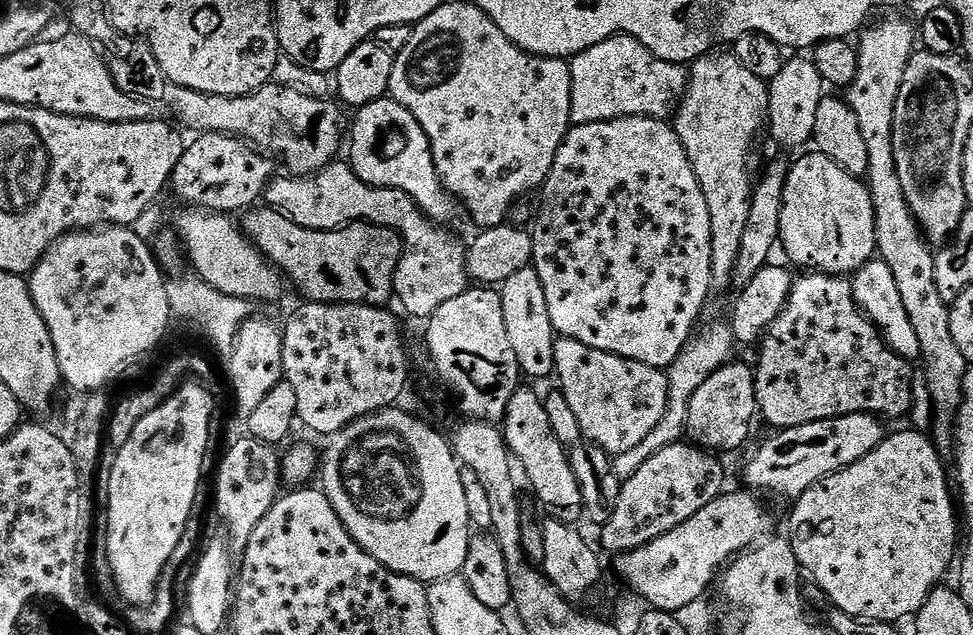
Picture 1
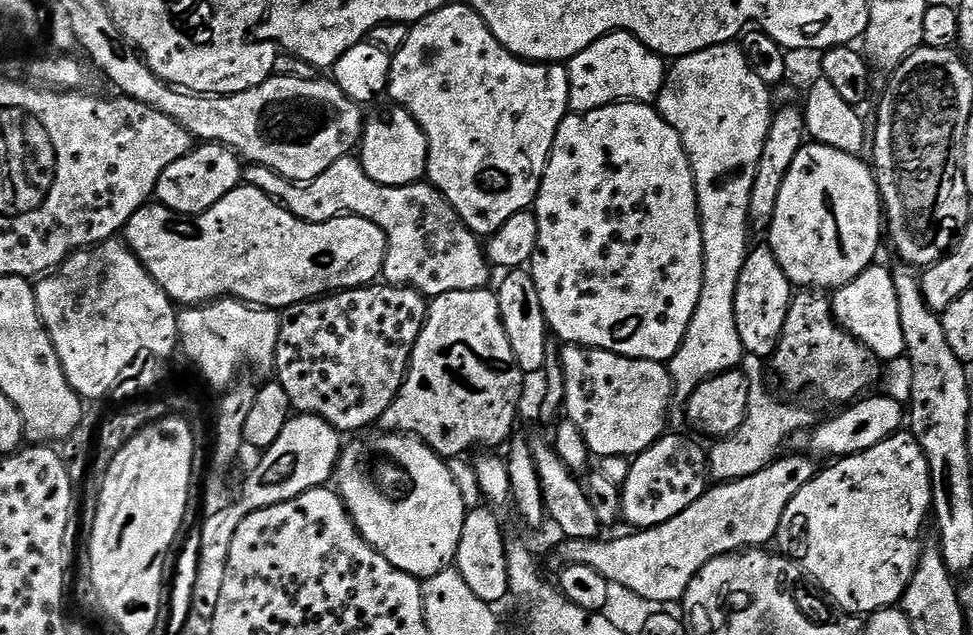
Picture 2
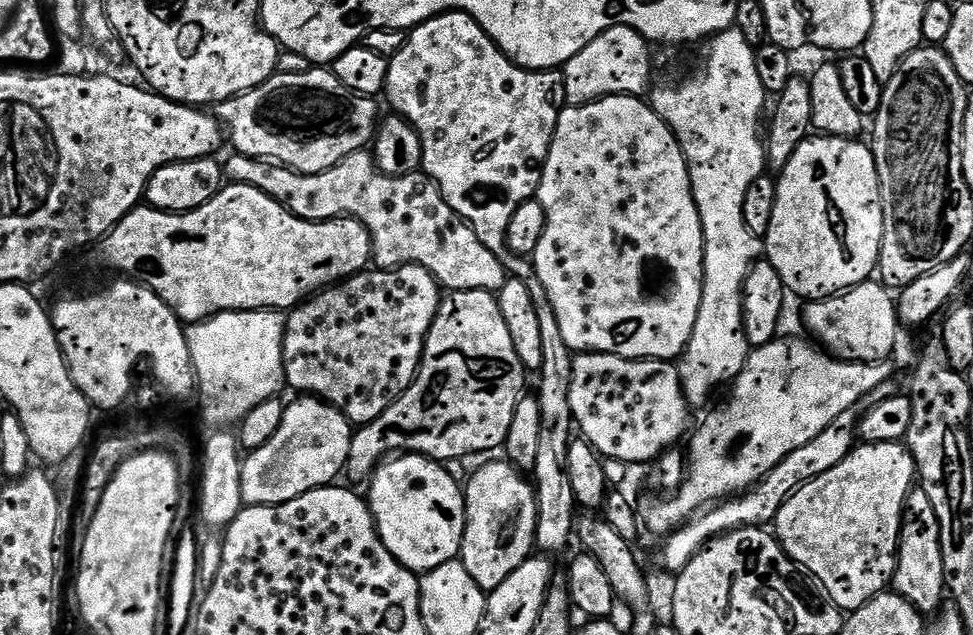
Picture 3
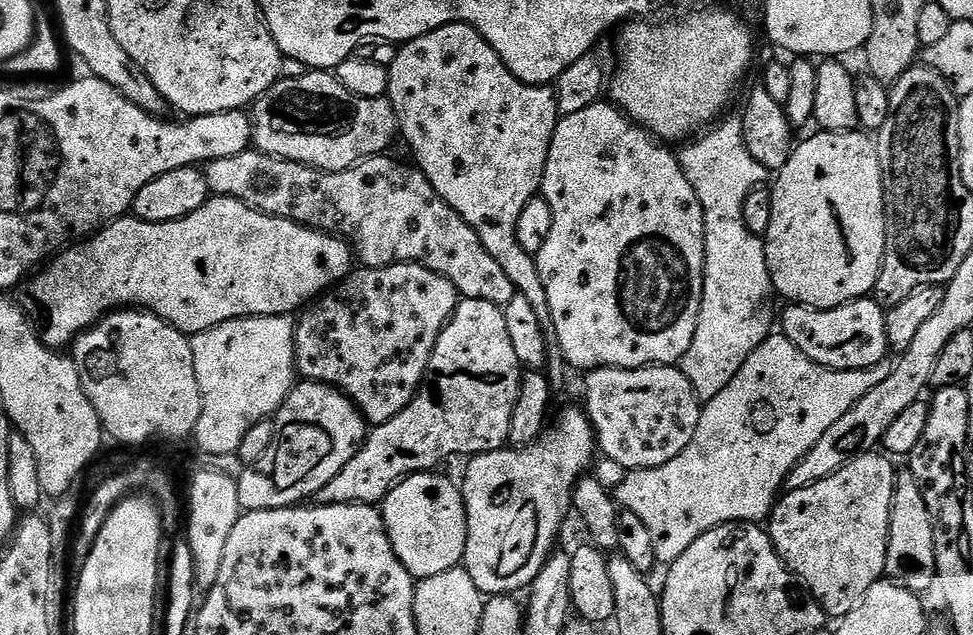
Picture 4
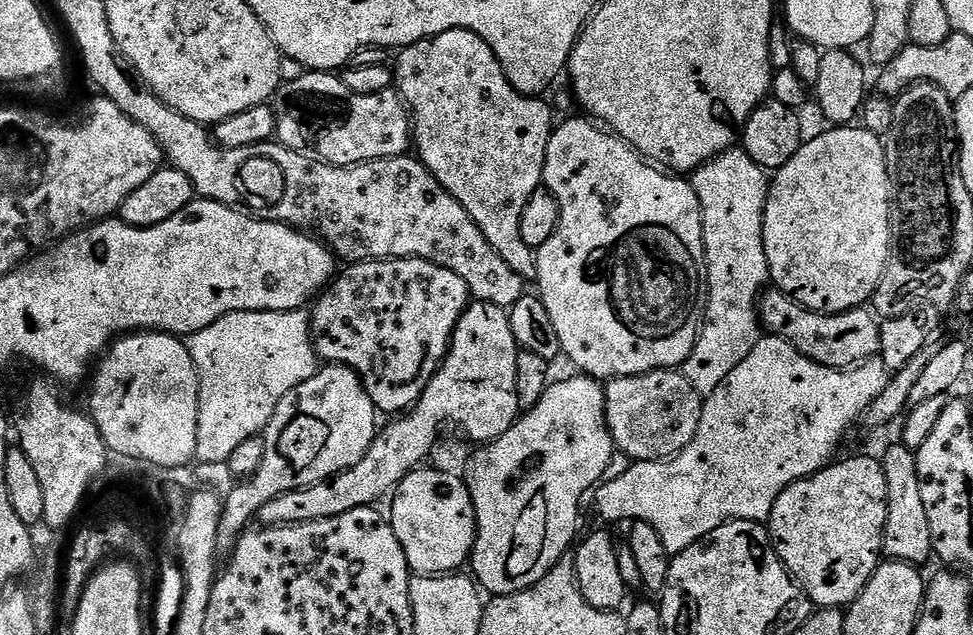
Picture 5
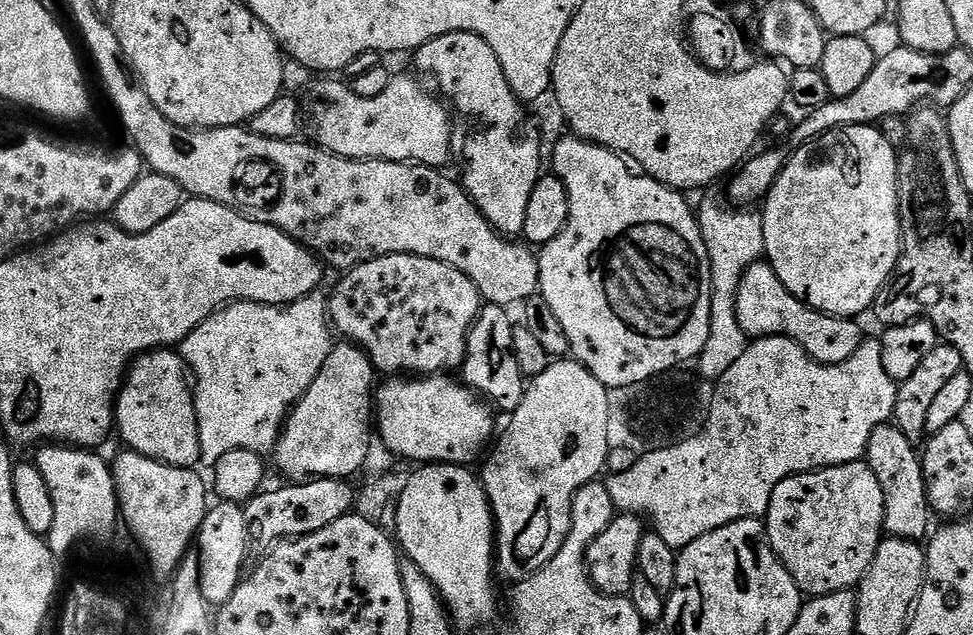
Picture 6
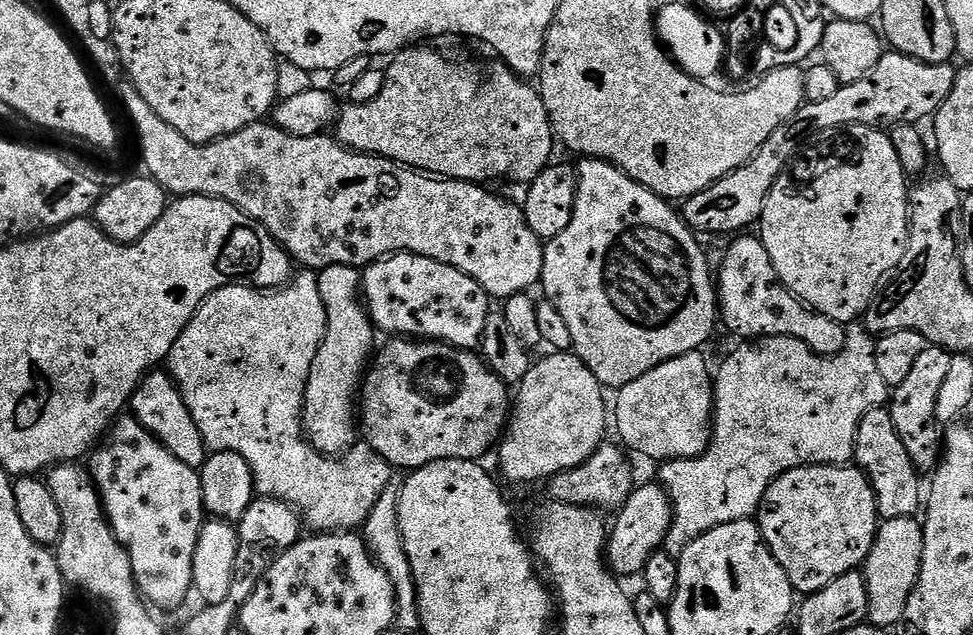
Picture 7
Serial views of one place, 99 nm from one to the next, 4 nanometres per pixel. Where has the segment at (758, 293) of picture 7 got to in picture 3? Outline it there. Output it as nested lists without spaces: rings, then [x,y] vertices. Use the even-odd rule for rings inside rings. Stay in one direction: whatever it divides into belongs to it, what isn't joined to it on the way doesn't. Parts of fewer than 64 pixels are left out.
[[[865,282],[858,285],[857,288],[852,288],[848,292],[841,292],[839,296],[830,296],[826,300],[813,300],[811,303],[807,305],[808,309],[804,312],[804,324],[806,327],[809,328],[810,331],[813,332],[814,335],[817,336],[818,339],[821,340],[819,343],[823,345],[825,349],[835,359],[837,360],[847,360],[854,364],[878,364],[889,359],[888,355],[891,354],[892,351],[896,348],[896,335],[902,331],[902,325],[900,322],[900,317],[898,315],[898,304],[897,301],[894,299],[893,293],[889,291],[889,289],[885,288],[883,283],[880,282]]]

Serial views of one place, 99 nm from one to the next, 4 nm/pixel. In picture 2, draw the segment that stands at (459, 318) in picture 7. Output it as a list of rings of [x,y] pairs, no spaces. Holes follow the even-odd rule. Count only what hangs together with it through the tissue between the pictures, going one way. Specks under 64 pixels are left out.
[[[384,282],[366,288],[350,288],[285,308],[274,365],[275,371],[280,371],[278,383],[290,394],[290,402],[297,413],[322,418],[341,434],[375,425],[402,390],[412,362],[412,351],[427,319],[428,304],[417,289],[389,286]]]

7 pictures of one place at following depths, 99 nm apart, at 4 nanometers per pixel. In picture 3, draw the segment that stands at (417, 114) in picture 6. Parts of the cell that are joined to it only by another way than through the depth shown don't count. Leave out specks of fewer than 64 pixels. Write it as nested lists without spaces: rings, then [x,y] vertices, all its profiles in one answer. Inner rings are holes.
[[[324,66],[309,67],[309,72],[277,71],[265,84],[259,84],[233,100],[215,105],[214,115],[226,129],[235,151],[254,160],[267,160],[293,168],[305,176],[330,170],[347,156],[365,151],[373,143],[378,131],[375,99],[351,92],[337,76]]]

